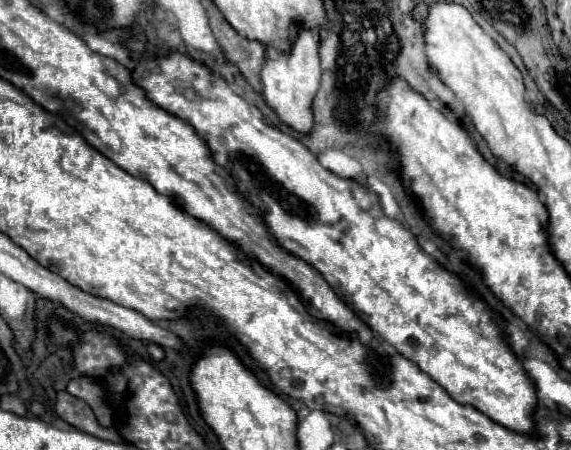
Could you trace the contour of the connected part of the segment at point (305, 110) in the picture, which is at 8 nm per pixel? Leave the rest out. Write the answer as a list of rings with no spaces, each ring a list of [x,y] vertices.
[[[300,30],[288,52],[280,52],[276,60],[266,58],[262,68],[262,96],[276,116],[300,134],[314,130],[314,96],[320,88],[320,56],[318,56],[318,34],[312,30]]]

